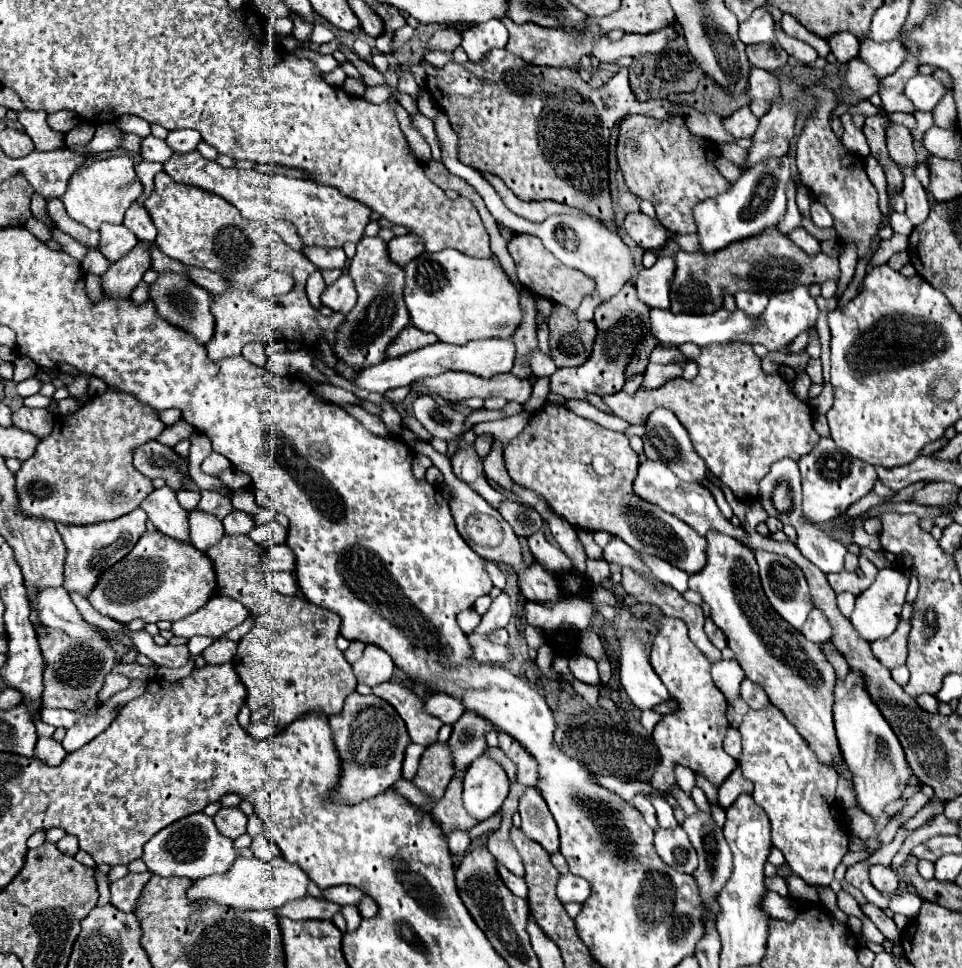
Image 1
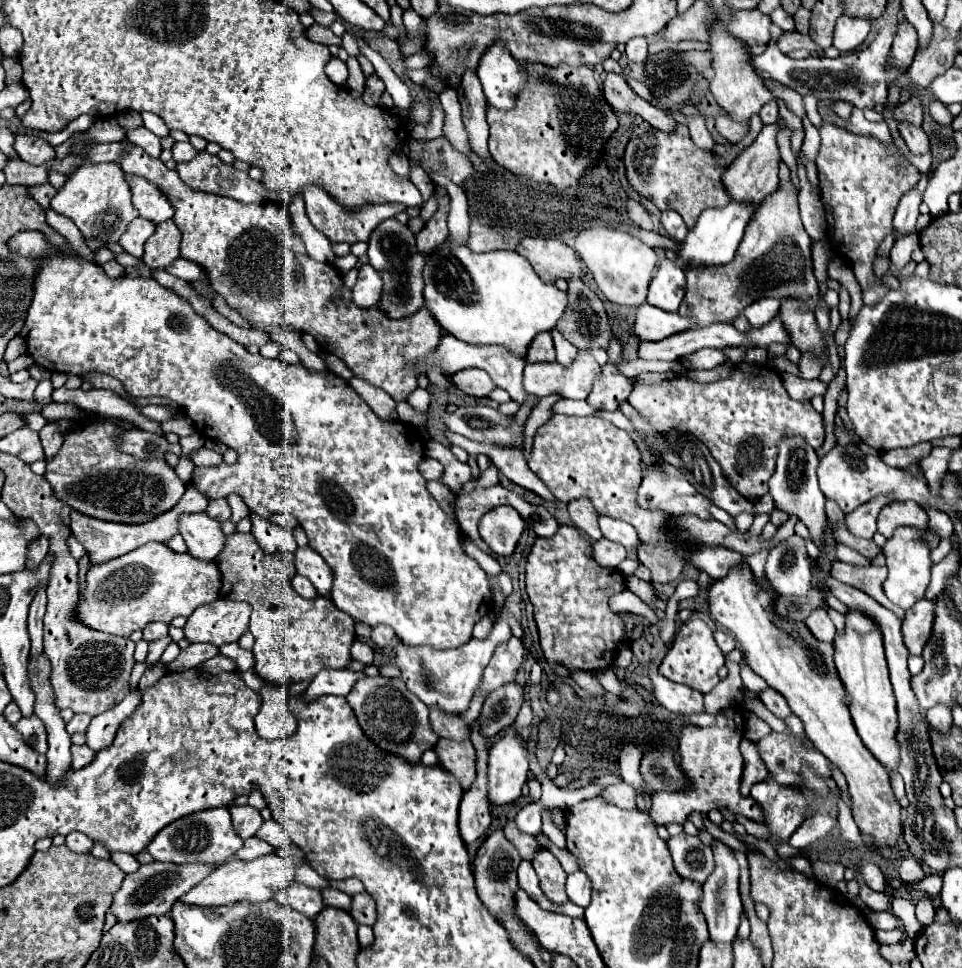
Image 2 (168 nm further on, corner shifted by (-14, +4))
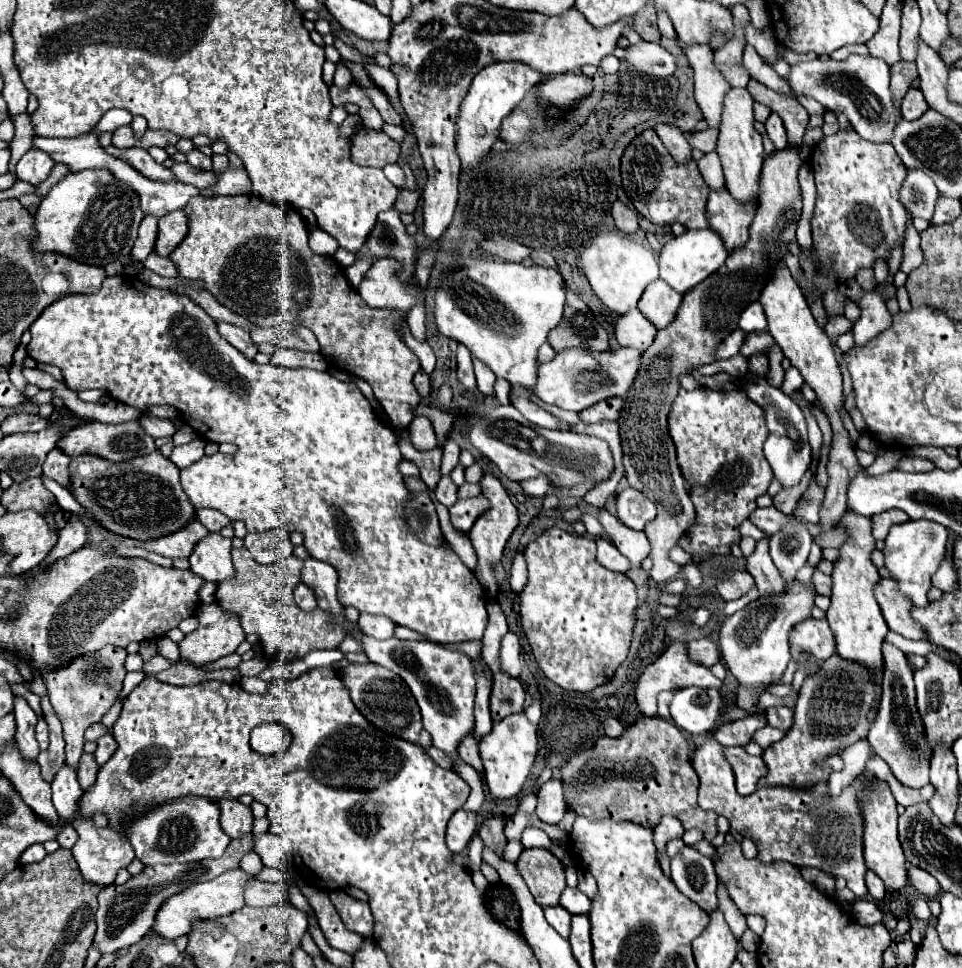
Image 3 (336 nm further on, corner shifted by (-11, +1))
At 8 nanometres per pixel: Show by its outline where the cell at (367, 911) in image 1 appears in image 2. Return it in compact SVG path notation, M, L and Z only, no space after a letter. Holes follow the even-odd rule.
M363 892L353 896L353 906L351 906L351 916L357 924L367 924L373 926L377 920L377 912L375 912L375 900Z

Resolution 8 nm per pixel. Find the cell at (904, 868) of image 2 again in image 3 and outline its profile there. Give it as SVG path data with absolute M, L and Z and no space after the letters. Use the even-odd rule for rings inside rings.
M910 867L910 885L928 899L936 899L940 893L940 885L936 883L936 879L920 867Z

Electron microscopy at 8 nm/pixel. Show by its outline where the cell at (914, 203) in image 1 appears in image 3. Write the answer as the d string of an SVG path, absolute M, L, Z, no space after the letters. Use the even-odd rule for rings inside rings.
M898 61L896 65L890 67L890 75L892 75L892 85L890 87L892 87L892 95L894 95L894 105L896 105L896 109L900 109L900 101L904 99L912 81L918 77L916 63Z

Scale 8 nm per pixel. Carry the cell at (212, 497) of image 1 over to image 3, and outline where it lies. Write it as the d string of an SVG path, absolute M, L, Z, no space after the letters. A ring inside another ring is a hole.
M200 509L198 519L200 519L200 523L204 523L204 527L208 531L220 531L224 525L230 523L230 519L216 509Z

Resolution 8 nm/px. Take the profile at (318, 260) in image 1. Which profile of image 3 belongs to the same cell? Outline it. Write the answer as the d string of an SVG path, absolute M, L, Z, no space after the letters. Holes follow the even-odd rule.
M314 229L314 231L310 231L310 247L312 247L312 251L316 251L318 255L328 255L328 257L332 257L332 255L336 253L336 249L338 249L338 243L336 243L336 239L332 239L326 231Z

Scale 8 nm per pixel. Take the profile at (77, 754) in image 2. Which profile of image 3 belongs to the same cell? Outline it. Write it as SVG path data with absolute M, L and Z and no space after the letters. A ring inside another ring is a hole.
M84 753L82 759L80 759L80 769L78 769L78 783L80 787L86 791L88 787L92 787L92 783L96 781L96 775L98 775L98 763L94 759L94 755L88 755Z

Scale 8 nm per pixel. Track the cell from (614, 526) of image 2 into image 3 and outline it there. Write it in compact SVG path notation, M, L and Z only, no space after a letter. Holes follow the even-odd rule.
M580 515L580 521L584 523L584 527L586 527L586 533L590 533L592 537L598 537L598 535L602 535L602 525L598 523L598 519L596 517L592 517L592 515Z

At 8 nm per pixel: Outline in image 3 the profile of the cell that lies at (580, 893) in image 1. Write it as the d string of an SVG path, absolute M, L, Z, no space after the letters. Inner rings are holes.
M566 887L562 897L560 897L560 905L572 915L580 915L580 913L588 913L590 911L590 899L580 889Z

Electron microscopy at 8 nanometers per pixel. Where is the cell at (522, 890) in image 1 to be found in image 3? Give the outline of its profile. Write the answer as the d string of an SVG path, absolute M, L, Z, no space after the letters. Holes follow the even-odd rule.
M556 905L556 907L544 907L546 913L546 921L558 931L558 935L562 935L564 939L568 939L568 931L570 931L570 913L564 911L564 907Z

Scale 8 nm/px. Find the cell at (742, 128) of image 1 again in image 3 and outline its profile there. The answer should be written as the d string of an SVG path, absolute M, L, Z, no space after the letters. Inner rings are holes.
M704 129L704 131L694 131L688 143L702 153L710 153L716 149L716 139L718 139L718 129Z

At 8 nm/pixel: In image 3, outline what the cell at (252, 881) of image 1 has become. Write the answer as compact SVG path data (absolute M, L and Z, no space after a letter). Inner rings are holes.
M232 869L226 871L220 877L214 877L212 881L204 881L198 883L194 887L184 889L182 893L176 893L172 897L168 897L168 901L164 901L156 913L154 925L148 931L152 937L158 935L162 939L178 939L182 935L188 935L188 931L192 931L196 921L206 921L206 919L216 919L222 915L230 915L236 909L244 907L244 885L250 877L242 871L242 869Z

